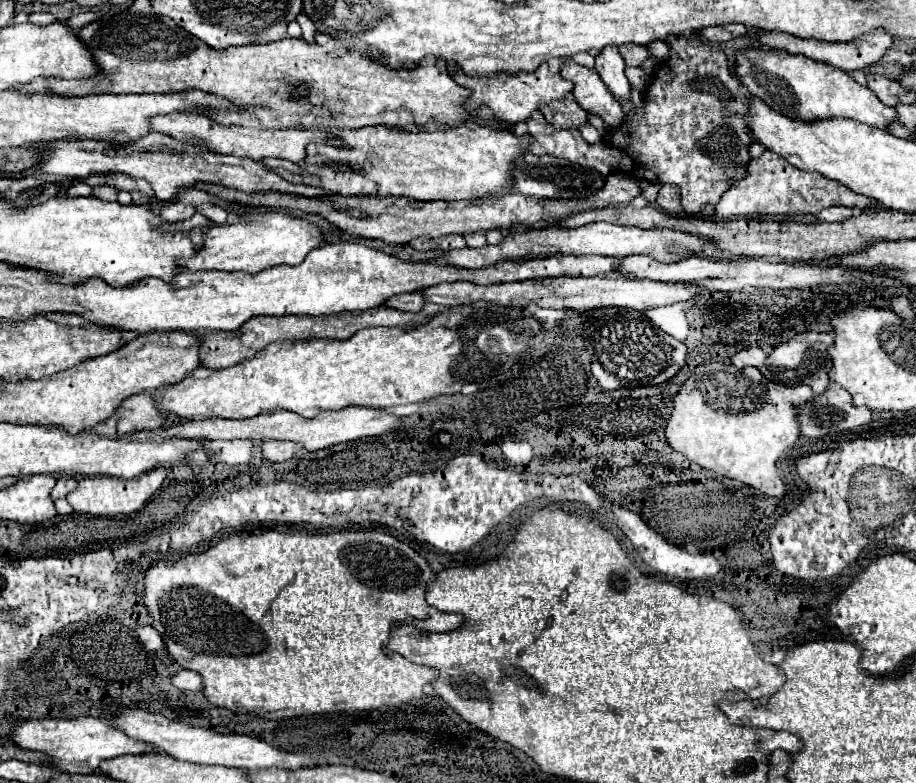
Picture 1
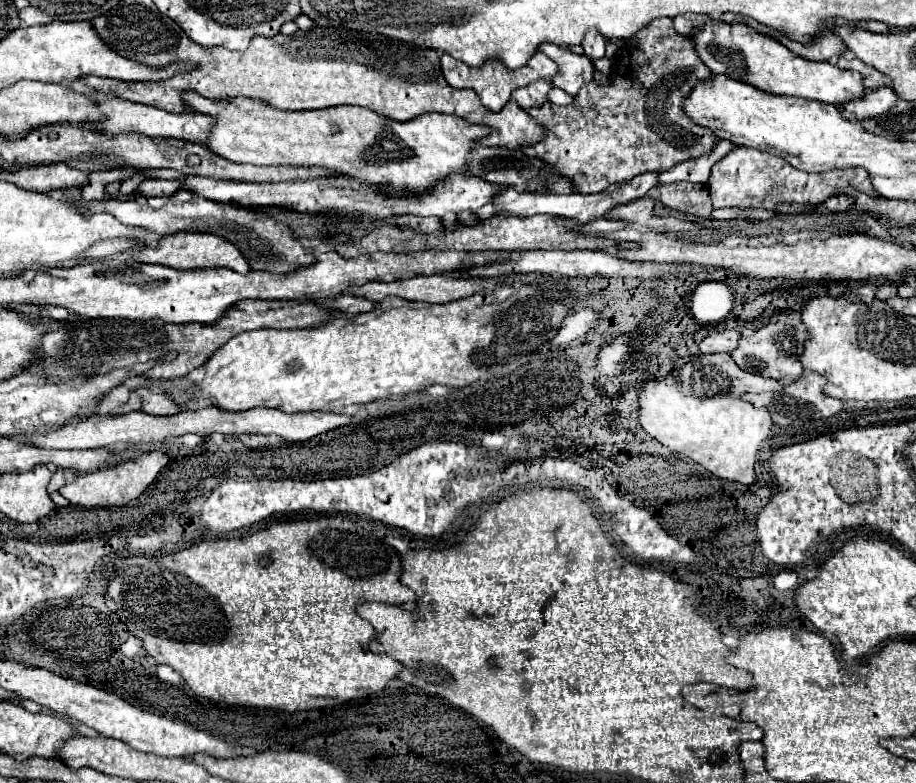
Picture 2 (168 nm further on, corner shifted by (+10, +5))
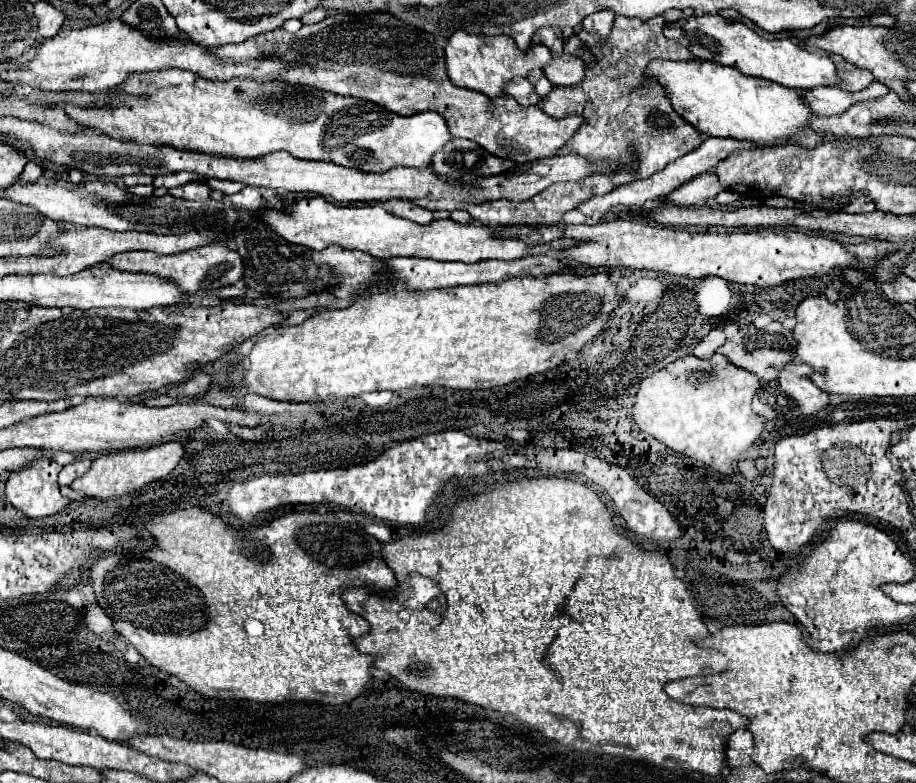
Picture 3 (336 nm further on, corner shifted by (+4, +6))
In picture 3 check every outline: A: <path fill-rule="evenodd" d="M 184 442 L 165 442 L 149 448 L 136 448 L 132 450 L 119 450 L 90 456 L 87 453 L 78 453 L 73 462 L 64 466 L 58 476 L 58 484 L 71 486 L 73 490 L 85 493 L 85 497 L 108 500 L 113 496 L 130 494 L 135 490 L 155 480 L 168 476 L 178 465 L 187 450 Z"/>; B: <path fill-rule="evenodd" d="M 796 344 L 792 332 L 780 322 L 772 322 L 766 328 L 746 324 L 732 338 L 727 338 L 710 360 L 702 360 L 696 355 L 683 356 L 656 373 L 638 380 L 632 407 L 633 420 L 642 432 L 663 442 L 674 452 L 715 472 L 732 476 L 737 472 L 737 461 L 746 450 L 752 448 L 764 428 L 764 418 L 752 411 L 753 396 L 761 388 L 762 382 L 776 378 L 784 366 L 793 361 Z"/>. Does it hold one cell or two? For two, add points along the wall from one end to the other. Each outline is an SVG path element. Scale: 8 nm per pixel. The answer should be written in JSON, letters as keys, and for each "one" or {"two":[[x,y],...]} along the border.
{"A":{"two":[[92,458],[89,467],[69,485]]},"B":{"two":[[717,353],[721,353],[733,365],[753,373],[761,382]]}}

